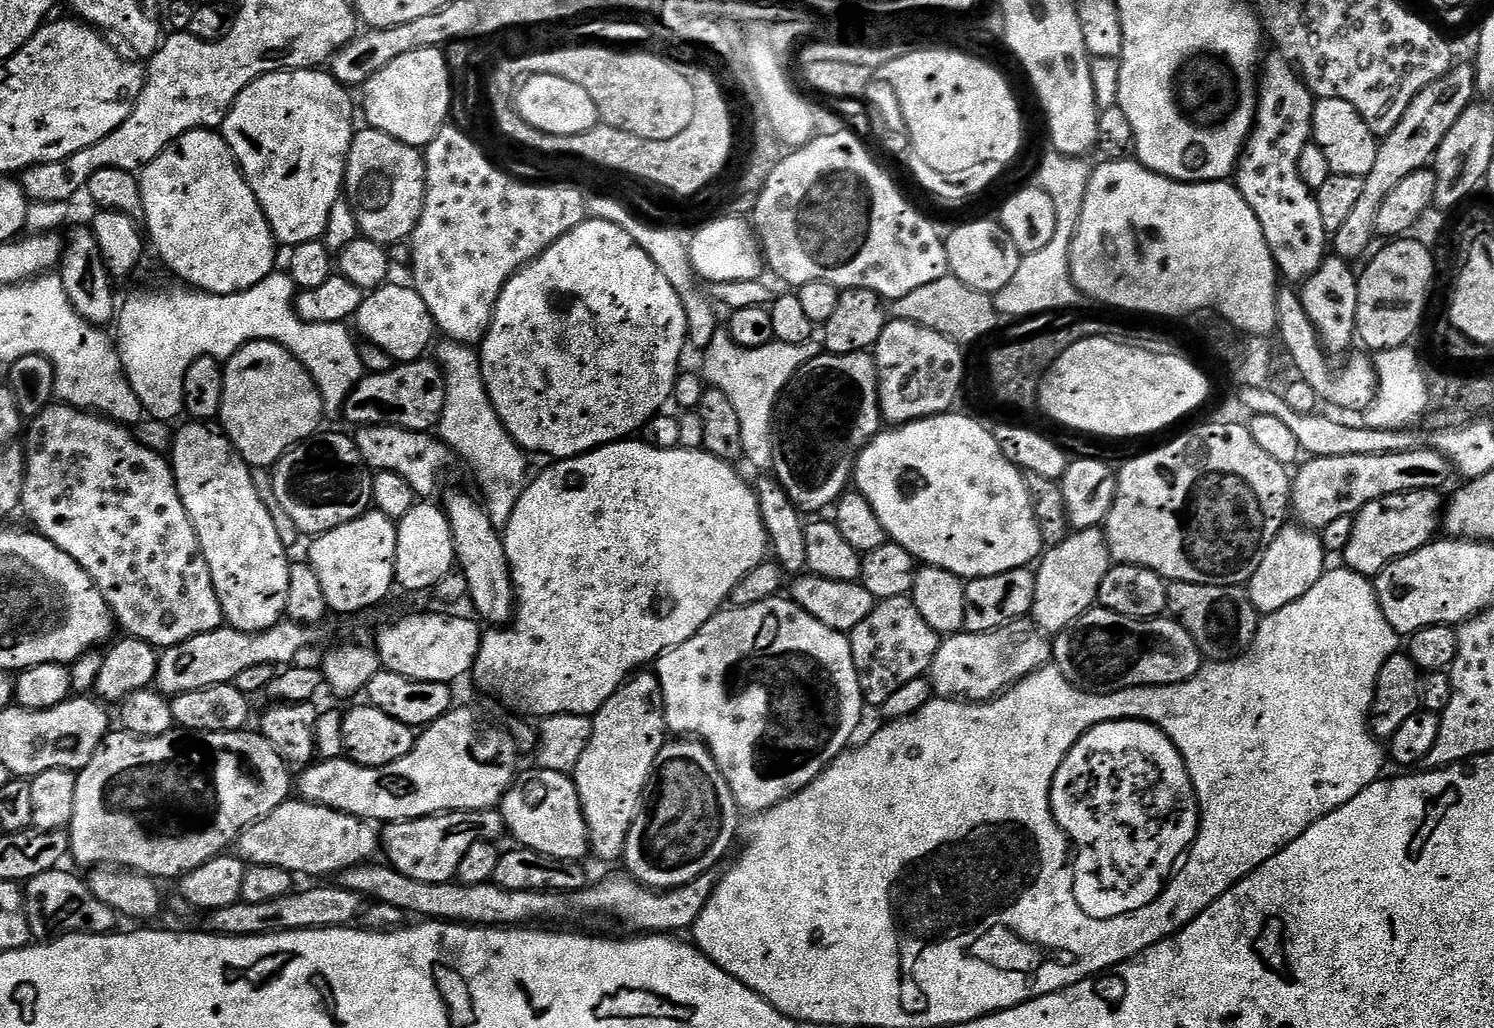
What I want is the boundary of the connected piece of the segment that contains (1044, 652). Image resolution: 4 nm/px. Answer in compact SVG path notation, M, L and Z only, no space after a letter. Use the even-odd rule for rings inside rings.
M1011 620L994 630L985 632L953 632L941 639L938 650L932 659L932 666L926 676L931 681L933 693L940 698L959 698L964 702L987 702L1000 695L1006 688L1011 688L1031 672L1049 667L1053 663L1052 640L1036 625L1035 620Z

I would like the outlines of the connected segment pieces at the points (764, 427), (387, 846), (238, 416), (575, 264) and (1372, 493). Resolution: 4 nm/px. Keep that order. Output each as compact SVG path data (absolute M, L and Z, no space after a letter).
M717 330L710 338L710 346L703 349L704 372L702 376L711 387L722 390L734 405L738 419L742 421L743 459L756 468L768 470L772 467L772 415L776 400L784 393L790 378L803 364L821 355L822 344L813 338L801 344L760 345L757 348L743 348L734 342L727 330Z
M496 810L442 812L438 816L385 823L382 828L382 852L383 855L388 855L387 863L406 874L406 878L414 878L418 882L447 884L456 880L458 862L462 862L462 854L466 854L466 850L470 850L474 842L496 842L505 832L504 817Z
M252 340L224 364L224 393L218 420L224 435L252 468L271 469L290 449L316 435L323 416L324 404L310 374L281 344L272 340Z
M585 218L574 230L562 234L536 260L531 260L525 268L519 268L512 275L510 282L502 290L492 315L492 324L488 333L478 345L480 353L480 369L484 385L488 391L490 402L498 414L498 418L506 426L521 448L532 452L545 452L556 460L569 460L572 456L581 456L583 452L592 452L604 444L612 444L615 440L623 440L639 433L644 425L661 411L664 403L669 403L673 395L676 377L681 371L680 355L688 344L688 323L686 310L680 301L680 294L670 286L666 274L658 270L656 263L622 230L622 226L614 226L614 222Z
M1432 448L1384 454L1314 456L1305 459L1296 470L1292 476L1290 512L1303 527L1313 530L1330 526L1334 518L1355 517L1362 510L1362 506L1390 494L1413 492L1423 488L1443 489L1448 475L1453 475L1454 472L1448 459Z

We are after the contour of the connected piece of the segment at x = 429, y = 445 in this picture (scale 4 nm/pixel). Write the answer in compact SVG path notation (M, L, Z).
M366 424L355 429L354 439L362 458L373 473L399 474L401 478L406 478L406 482L410 482L420 498L432 498L436 491L441 491L440 479L454 461L452 449L443 439L436 437L435 440L428 432L415 432L389 424Z

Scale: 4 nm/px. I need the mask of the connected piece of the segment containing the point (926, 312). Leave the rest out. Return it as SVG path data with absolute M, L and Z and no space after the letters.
M951 274L938 278L938 282L918 286L918 290L906 294L906 298L891 301L890 312L895 319L926 326L961 346L990 335L1002 323L1002 317L989 293L974 290Z

